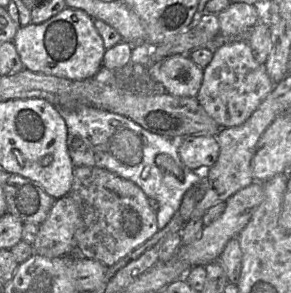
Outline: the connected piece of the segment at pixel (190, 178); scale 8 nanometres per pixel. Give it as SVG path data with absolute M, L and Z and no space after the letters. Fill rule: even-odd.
M93 106L60 109L60 114L67 126L67 146L74 167L88 166L103 168L123 179L135 183L148 198L154 198L158 201L157 226L159 230L163 229L179 210L183 196L187 190L202 182L201 175L189 169L179 157L178 149L184 137L166 137L152 133L128 117ZM158 156L170 157L181 170L183 179L180 180L174 174L161 169L161 166L156 163Z

